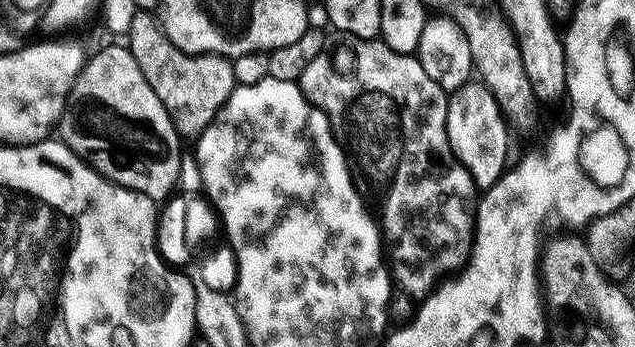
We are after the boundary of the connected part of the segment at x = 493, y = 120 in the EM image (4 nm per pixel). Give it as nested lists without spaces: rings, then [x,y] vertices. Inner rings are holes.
[[[470,79],[449,93],[447,139],[459,163],[467,167],[478,190],[484,191],[491,188],[500,179],[502,173],[506,172],[504,159],[510,138],[511,129],[506,124],[495,95],[480,80]]]

